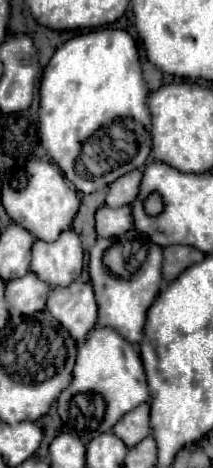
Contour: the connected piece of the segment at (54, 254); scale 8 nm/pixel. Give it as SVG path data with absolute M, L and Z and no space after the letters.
M74 230L62 232L54 244L36 240L32 246L30 270L46 284L62 286L74 282L84 266L84 250L80 236Z

